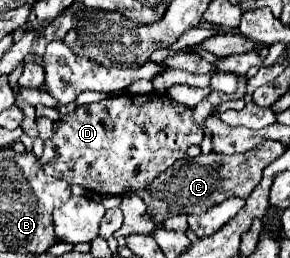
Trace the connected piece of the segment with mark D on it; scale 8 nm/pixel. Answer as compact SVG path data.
M117 94L101 102L77 106L71 114L61 118L55 126L55 134L45 142L45 152L39 158L47 176L79 184L95 194L121 194L121 190L137 190L147 186L157 174L167 170L175 160L187 156L187 148L201 144L203 130L193 122L193 106L175 102L167 94Z

